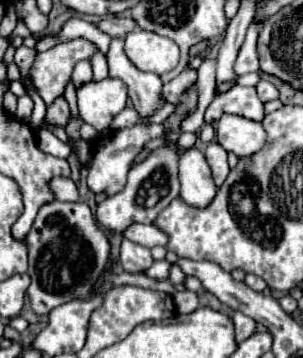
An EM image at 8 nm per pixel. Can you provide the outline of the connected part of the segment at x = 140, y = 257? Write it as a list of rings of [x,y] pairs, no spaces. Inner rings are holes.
[[[122,239],[120,263],[122,263],[124,271],[128,271],[128,273],[144,273],[154,263],[154,259],[152,259],[148,247]]]

